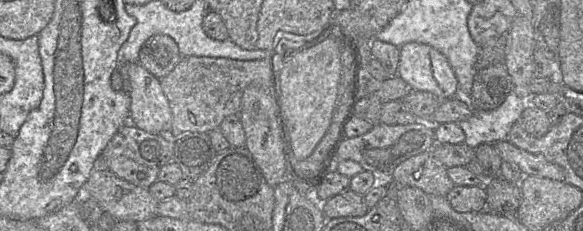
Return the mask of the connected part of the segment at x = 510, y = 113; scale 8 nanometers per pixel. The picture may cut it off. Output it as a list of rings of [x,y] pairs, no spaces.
[[[511,91],[498,108],[474,110],[469,118],[458,123],[465,133],[465,143],[476,149],[484,143],[495,144],[507,140],[511,127],[520,122],[526,107],[527,99]]]

